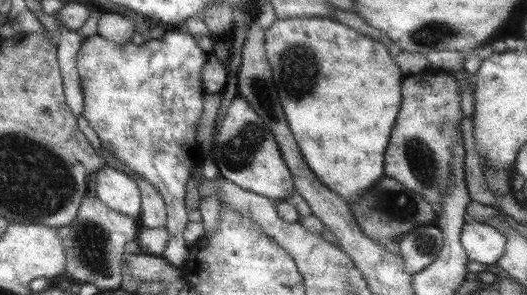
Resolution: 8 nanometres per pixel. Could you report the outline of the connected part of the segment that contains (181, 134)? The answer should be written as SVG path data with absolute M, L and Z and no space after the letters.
M169 30L159 39L146 40L142 44L128 42L119 44L99 34L88 38L83 45L78 65L86 96L85 118L99 134L104 148L119 158L123 164L131 167L136 173L147 178L155 189L167 199L170 219L167 228L171 240L164 258L175 267L184 268L189 265L191 252L185 232L189 226L189 210L187 210L187 188L193 178L193 170L199 166L197 158L201 156L201 144L197 140L197 125L204 111L204 89L201 71L208 61L208 52L197 45L197 38L186 30Z

